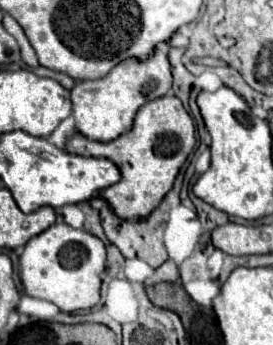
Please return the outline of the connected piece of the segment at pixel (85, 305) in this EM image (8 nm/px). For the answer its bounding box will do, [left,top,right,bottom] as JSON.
[19,223,105,313]

